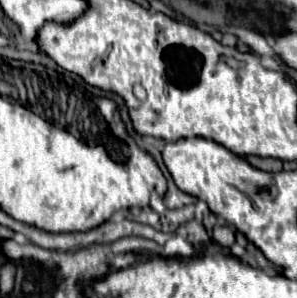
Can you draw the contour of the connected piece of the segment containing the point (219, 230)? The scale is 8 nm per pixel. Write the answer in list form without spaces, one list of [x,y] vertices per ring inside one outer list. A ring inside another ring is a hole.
[[[215,225],[213,227],[213,241],[223,247],[231,247],[235,243],[235,231],[229,225]]]

